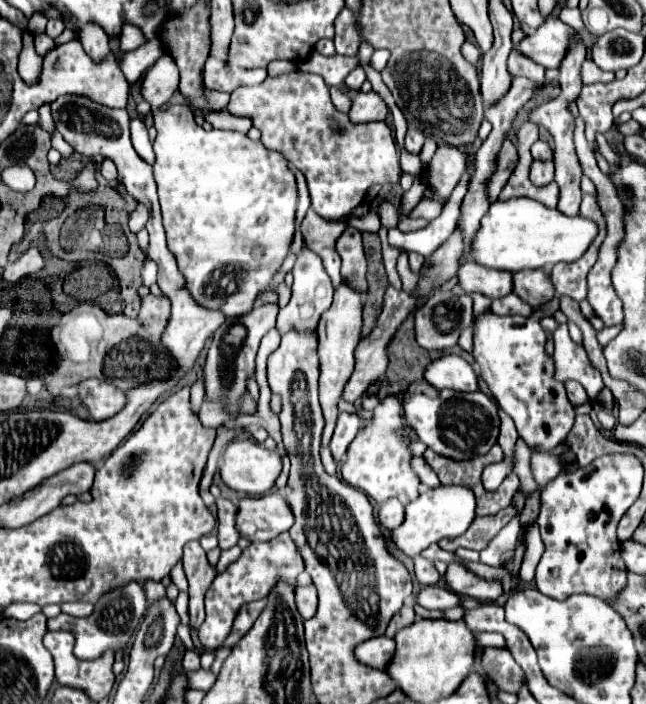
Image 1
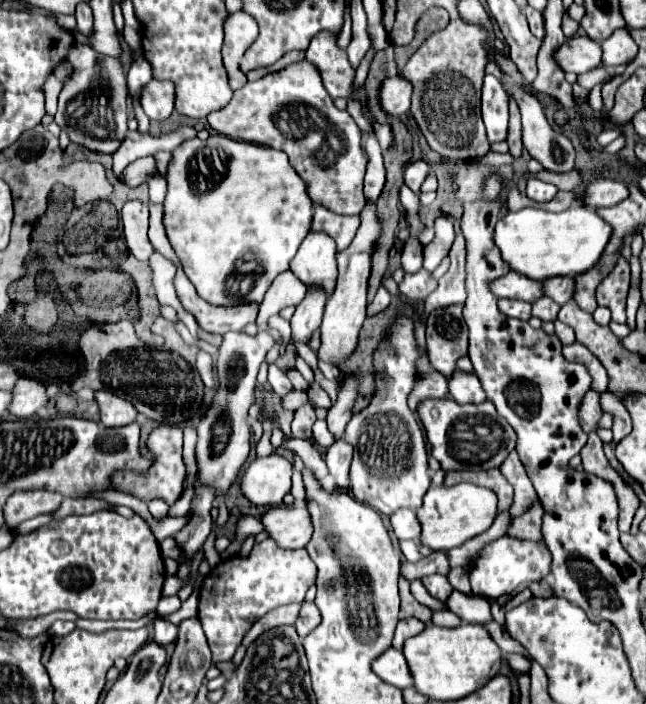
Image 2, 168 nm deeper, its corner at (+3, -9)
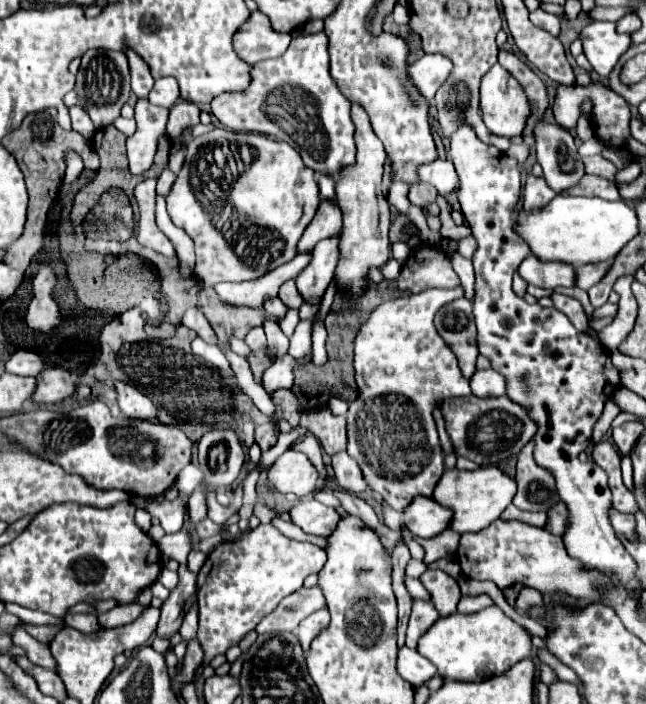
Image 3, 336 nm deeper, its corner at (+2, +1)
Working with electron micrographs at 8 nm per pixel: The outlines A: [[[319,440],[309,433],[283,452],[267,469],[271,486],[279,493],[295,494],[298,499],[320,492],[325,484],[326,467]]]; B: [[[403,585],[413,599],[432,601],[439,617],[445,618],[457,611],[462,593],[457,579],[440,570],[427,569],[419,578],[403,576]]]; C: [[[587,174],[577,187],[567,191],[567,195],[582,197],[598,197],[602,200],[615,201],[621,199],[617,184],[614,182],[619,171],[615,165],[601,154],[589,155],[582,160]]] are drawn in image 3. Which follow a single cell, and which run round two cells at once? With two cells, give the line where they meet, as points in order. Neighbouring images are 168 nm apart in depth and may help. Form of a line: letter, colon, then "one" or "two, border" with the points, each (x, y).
A: two, border (290, 448), (301, 451), (324, 477)
B: two, border (417, 578), (425, 589), (431, 600)
C: two, border (587, 174), (601, 175), (613, 182)

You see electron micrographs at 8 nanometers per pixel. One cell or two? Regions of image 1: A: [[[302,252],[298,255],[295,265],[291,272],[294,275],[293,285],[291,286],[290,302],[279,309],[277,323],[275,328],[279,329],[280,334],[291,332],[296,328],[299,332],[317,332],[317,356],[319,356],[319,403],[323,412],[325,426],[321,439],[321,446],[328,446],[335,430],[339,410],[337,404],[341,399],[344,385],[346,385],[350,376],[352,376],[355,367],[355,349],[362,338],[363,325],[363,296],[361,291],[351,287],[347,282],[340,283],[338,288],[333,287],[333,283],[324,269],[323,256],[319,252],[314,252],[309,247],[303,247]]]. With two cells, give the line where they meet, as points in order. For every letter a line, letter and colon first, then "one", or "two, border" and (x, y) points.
A: two, border (335, 288), (331, 302), (319, 316), (316, 330)

